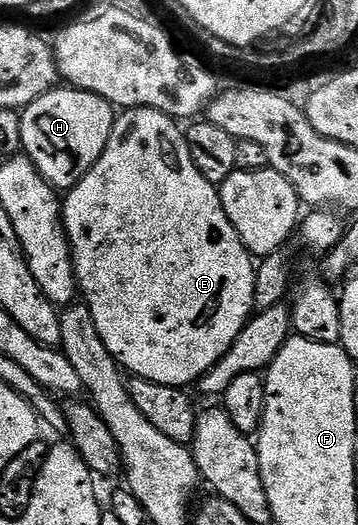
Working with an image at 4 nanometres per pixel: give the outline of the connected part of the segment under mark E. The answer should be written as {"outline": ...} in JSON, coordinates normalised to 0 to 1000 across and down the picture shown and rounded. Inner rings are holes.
{"outline":[[[352,208],[316,232],[316,248],[299,265],[299,280],[288,295],[221,341],[221,349],[190,362],[176,375],[176,411],[182,444],[193,450],[193,469],[204,472],[204,507],[215,518],[215,541],[232,560],[235,579],[249,583],[265,606],[265,623],[277,623],[277,638],[288,653],[299,653],[299,669],[327,686],[330,697],[363,703],[372,718],[397,718],[433,730],[536,735],[570,710],[589,707],[623,676],[668,646],[679,623],[709,602],[712,531],[718,516],[712,491],[690,478],[679,455],[645,432],[645,417],[634,417],[634,402],[623,402],[623,387],[609,354],[595,352],[545,318],[545,303],[534,303],[528,274],[503,238],[486,225],[447,215],[439,208]]]}

